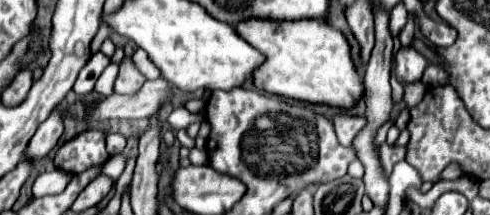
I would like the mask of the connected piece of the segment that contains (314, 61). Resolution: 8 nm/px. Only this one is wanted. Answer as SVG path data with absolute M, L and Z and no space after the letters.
M239 21L235 31L265 57L263 65L253 73L257 89L287 99L335 107L353 107L365 93L361 77L353 67L347 39L325 21Z

